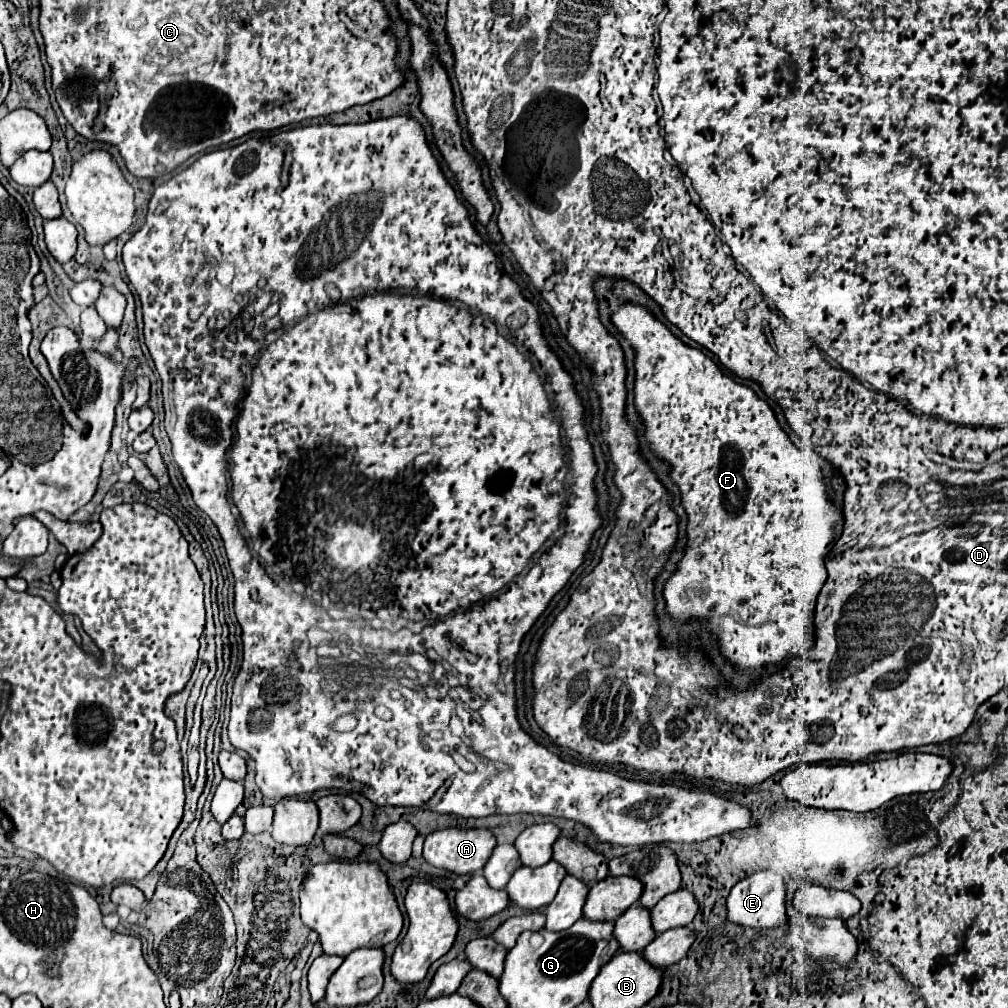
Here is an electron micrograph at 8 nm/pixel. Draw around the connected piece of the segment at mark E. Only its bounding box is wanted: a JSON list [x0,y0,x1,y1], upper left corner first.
[727,871,787,929]

